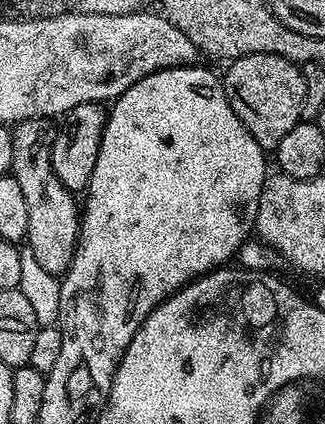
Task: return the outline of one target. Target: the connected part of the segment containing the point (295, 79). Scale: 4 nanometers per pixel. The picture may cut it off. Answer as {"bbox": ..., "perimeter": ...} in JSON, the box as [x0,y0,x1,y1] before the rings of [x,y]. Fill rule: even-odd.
{"bbox":[222,54,305,152],"perimeter":[[[246,54],[230,63],[222,75],[223,91],[237,112],[237,120],[249,128],[249,136],[257,140],[264,152],[274,152],[281,140],[301,120],[305,100],[305,80],[298,65],[276,54]]]}

